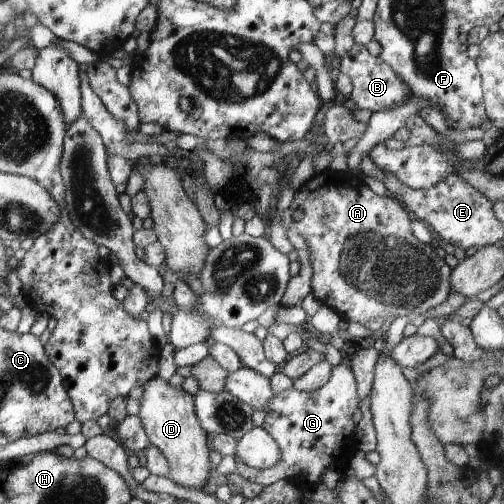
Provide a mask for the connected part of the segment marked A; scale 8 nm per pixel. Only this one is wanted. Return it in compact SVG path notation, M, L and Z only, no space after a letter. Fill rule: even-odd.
M327 168L322 172L315 172L314 176L310 178L305 184L295 192L291 206L282 212L282 226L288 230L296 230L306 242L308 242L308 250L310 250L310 262L312 262L313 276L311 279L312 294L316 299L325 306L336 310L343 320L359 323L360 325L366 324L368 320L377 318L396 318L402 316L418 316L428 312L428 310L442 304L450 292L450 274L451 269L446 264L445 260L440 258L433 245L428 245L420 242L412 234L411 222L412 215L408 212L394 197L379 196L374 194L364 182L362 178L355 174L347 172L336 172ZM296 210L302 210L304 217L300 221L294 221L293 213Z

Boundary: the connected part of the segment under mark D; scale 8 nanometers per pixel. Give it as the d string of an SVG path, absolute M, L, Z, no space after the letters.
M155 377L142 386L144 394L140 398L142 428L148 436L149 444L154 444L166 458L170 472L168 478L179 486L203 490L210 478L211 462L208 432L200 426L195 414L193 396L182 387L174 387L168 381Z

